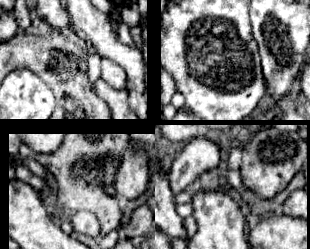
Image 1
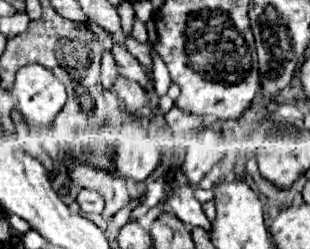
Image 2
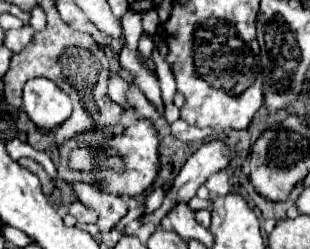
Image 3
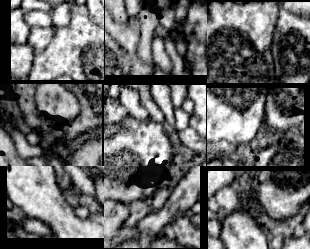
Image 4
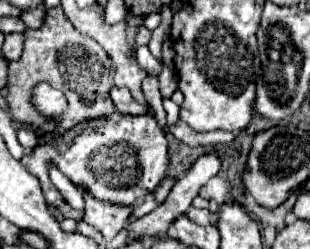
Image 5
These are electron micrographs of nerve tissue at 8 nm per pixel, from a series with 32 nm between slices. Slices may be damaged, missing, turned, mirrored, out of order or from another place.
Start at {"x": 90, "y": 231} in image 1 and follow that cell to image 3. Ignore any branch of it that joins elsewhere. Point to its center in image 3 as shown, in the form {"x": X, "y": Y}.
{"x": 84, "y": 215}

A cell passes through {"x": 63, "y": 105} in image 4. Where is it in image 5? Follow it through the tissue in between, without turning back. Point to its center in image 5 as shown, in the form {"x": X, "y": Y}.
{"x": 49, "y": 101}

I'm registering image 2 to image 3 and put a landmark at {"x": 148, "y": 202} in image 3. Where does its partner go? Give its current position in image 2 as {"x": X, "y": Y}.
{"x": 153, "y": 192}

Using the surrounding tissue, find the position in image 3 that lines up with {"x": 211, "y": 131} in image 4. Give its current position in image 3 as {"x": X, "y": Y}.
{"x": 206, "y": 119}

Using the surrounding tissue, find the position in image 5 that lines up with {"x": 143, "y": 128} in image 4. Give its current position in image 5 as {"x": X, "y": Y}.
{"x": 134, "y": 123}

